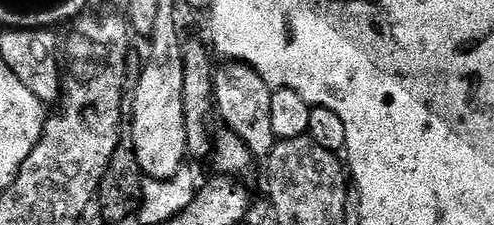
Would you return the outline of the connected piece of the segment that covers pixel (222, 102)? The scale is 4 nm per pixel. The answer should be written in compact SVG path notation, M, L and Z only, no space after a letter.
M228 61L222 66L215 72L214 83L215 108L221 122L223 119L225 122L223 124L248 145L251 156L260 159L269 158L277 143L272 130L273 88L244 63Z

